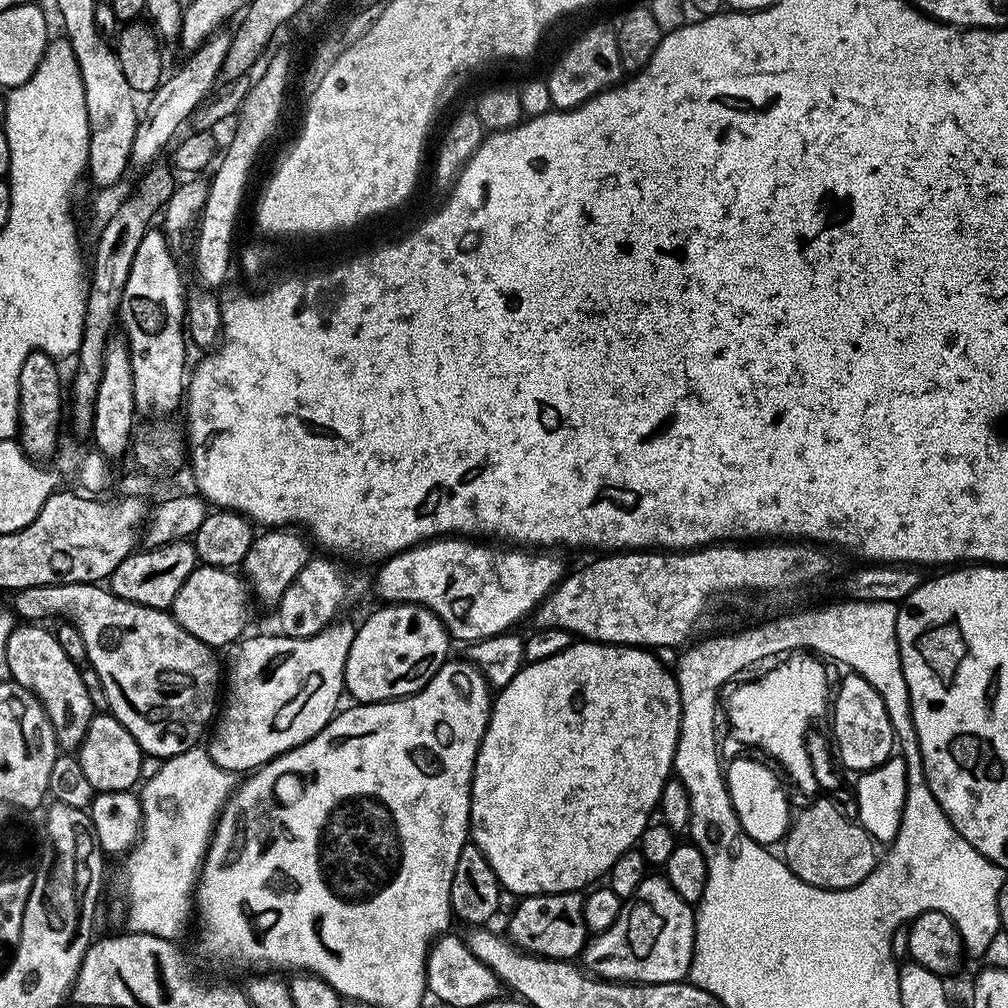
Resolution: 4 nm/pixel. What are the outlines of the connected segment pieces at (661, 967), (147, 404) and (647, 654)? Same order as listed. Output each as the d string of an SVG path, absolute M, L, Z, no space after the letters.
M649 874L632 897L623 901L618 922L610 930L595 933L584 945L582 964L591 975L602 980L626 984L683 981L688 975L695 941L693 905L686 903L663 875Z
M156 226L149 227L148 233L138 246L138 251L134 253L134 266L130 266L130 278L126 278L126 290L122 294L118 320L122 328L124 324L122 332L128 342L128 352L132 355L130 366L134 370L134 402L136 411L141 417L168 418L179 404L181 407L186 396L184 363L188 360L189 348L186 343L184 318L186 283L184 284L183 278L180 277L180 268L176 264L179 264L177 257L173 256L163 231Z
M574 642L562 650L562 654L554 654L554 658L525 663L510 683L495 693L492 716L488 719L488 728L476 755L468 827L471 843L479 846L490 862L494 874L500 880L501 889L509 888L520 897L548 896L551 892L580 892L595 885L600 875L601 879L611 872L614 862L618 862L622 854L633 851L650 823L648 815L657 811L662 786L666 786L673 775L672 763L680 737L680 691L675 675L669 669L667 672L663 662L656 656L659 655L635 646Z

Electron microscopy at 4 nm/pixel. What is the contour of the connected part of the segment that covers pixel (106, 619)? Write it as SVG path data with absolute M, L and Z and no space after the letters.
M47 584L46 586L19 589L13 596L16 597L13 598L13 605L11 604L11 607L17 613L20 611L24 615L23 619L25 621L40 622L43 621L43 616L64 616L60 618L63 618L67 623L75 624L76 629L82 634L83 640L86 641L87 663L98 674L98 678L102 678L102 690L106 690L106 698L108 699L107 711L115 716L118 722L122 722L122 726L126 726L126 730L130 730L134 742L138 742L141 753L148 755L149 752L152 756L167 758L197 747L205 739L206 733L209 731L210 725L217 715L218 705L222 700L222 668L220 672L220 664L216 661L217 653L213 648L206 642L194 638L194 634L182 630L182 626L174 619L171 611L163 608L142 606L129 600L123 600L115 596L107 587L101 586L100 584Z

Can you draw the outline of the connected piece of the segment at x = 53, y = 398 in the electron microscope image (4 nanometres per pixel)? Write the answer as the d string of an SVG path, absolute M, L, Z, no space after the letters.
M32 351L22 364L19 375L19 443L28 458L42 462L57 453L62 422L62 382L59 363L44 351Z

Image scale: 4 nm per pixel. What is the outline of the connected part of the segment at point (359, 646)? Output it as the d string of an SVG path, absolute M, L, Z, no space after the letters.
M384 604L372 612L356 630L350 646L350 654L344 667L344 686L347 695L361 704L383 704L385 700L403 700L420 692L438 674L438 670L449 659L450 637L447 628L428 608L421 604Z

